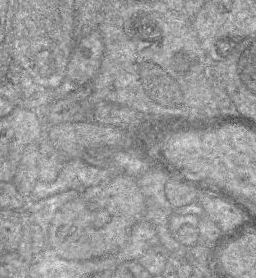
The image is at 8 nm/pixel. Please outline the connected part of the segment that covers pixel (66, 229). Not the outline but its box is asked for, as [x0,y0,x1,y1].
[48,173,145,260]

